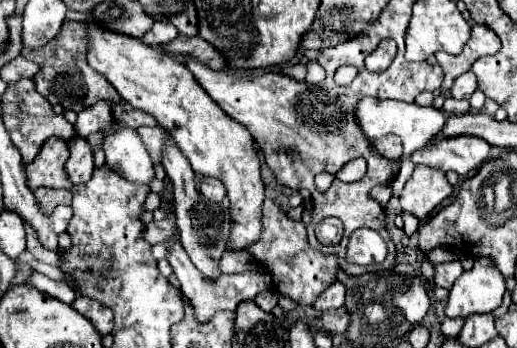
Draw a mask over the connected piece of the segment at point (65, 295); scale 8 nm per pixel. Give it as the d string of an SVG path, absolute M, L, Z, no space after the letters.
M31 271L29 279L31 279L31 285L35 289L39 289L39 291L43 291L43 293L47 293L47 295L63 301L63 303L73 303L75 301L75 291L69 285L65 285L63 281L53 281L53 279L37 273L37 271Z

